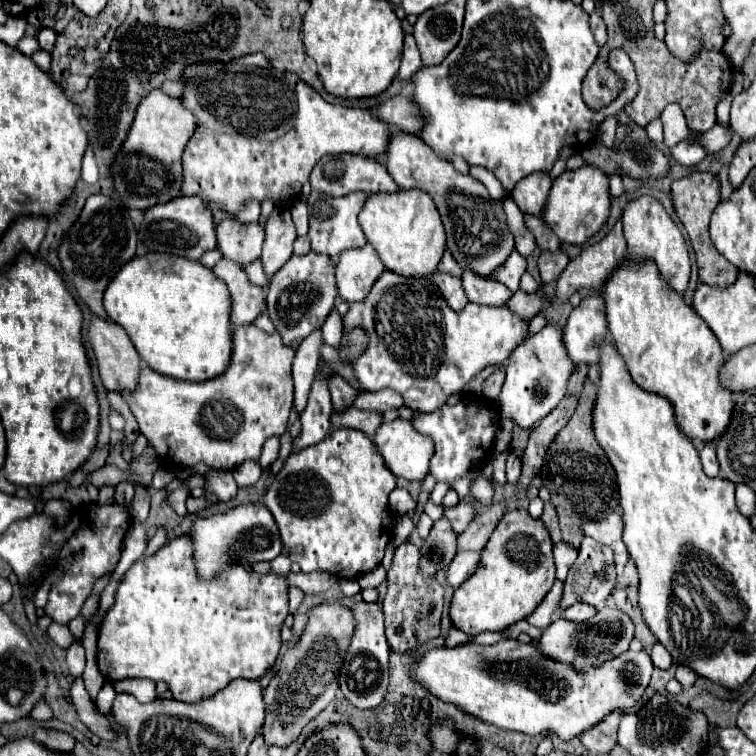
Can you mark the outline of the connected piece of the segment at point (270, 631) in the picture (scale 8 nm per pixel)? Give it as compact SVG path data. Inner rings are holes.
M186 536L170 540L156 554L136 560L116 588L114 604L106 610L98 628L98 668L106 680L148 678L166 682L172 698L200 702L236 678L258 680L274 662L280 650L280 626L288 616L288 586L284 576L248 572L234 566L216 582L198 582L192 562L192 548Z

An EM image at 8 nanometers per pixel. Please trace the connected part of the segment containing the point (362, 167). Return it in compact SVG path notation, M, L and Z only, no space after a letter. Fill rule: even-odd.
M338 154L338 156L324 156L312 170L310 174L310 186L312 190L324 192L328 196L346 196L350 192L396 192L398 186L396 182L392 182L392 178L388 178L388 172L384 170L384 166L380 166L380 162L376 158L368 158L368 156L358 156L358 154Z

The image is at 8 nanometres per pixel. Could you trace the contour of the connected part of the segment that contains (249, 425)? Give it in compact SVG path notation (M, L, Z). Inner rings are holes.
M254 324L238 326L232 330L232 358L224 374L210 378L200 384L174 380L156 374L152 368L142 366L136 390L124 392L122 398L130 404L134 418L138 420L140 434L146 436L160 462L172 462L180 466L170 468L192 468L196 464L208 464L212 470L234 470L246 460L260 462L262 446L266 438L284 434L288 426L290 408L294 402L292 386L292 360L294 348L284 346L278 334L266 334Z

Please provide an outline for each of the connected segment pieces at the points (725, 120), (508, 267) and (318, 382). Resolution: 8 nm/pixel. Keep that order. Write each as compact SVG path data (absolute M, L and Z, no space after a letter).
M726 93L717 105L717 120L723 126L729 126L732 99L733 96L730 93Z
M516 250L510 252L510 256L506 258L506 262L494 270L492 278L500 280L504 286L508 286L508 290L516 292L518 290L518 282L520 282L520 276L526 272L526 258L520 256Z
M316 376L316 380L312 382L308 404L300 412L302 430L294 438L292 448L294 450L302 450L306 446L318 444L330 430L330 422L328 422L330 414L332 414L332 402L330 402L330 394L328 394L326 382L322 380L322 376Z

